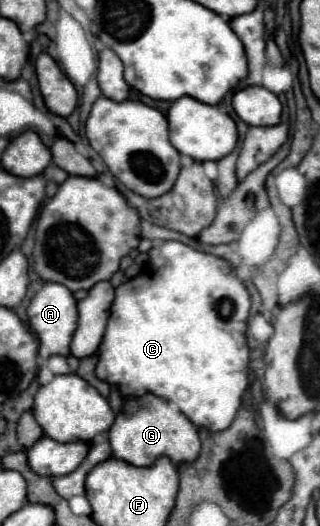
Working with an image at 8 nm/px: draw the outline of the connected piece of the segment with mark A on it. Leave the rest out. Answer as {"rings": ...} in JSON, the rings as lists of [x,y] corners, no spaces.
{"rings":[[[44,283],[44,287],[32,297],[26,313],[30,323],[28,329],[38,339],[38,355],[42,359],[52,357],[54,353],[68,353],[72,331],[76,329],[76,301],[66,287],[60,287],[60,283]]]}

